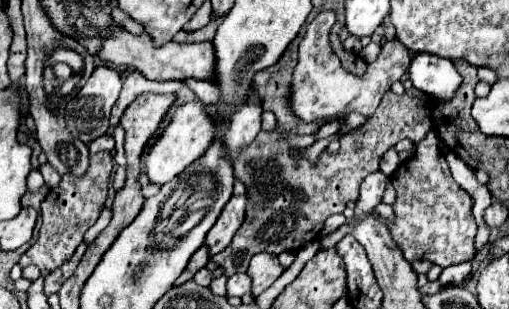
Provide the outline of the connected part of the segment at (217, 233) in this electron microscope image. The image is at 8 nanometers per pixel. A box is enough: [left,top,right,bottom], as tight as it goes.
[205,194,247,256]

